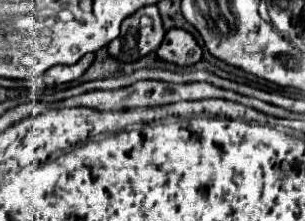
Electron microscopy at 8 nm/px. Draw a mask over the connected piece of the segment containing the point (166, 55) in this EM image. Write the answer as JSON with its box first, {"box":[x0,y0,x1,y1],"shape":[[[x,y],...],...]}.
{"box":[157,28,201,66],"shape":[[[173,28],[165,34],[163,44],[157,50],[157,56],[165,62],[177,64],[177,66],[193,66],[195,62],[201,60],[201,48],[195,42],[195,38],[181,30],[181,28]]]}

